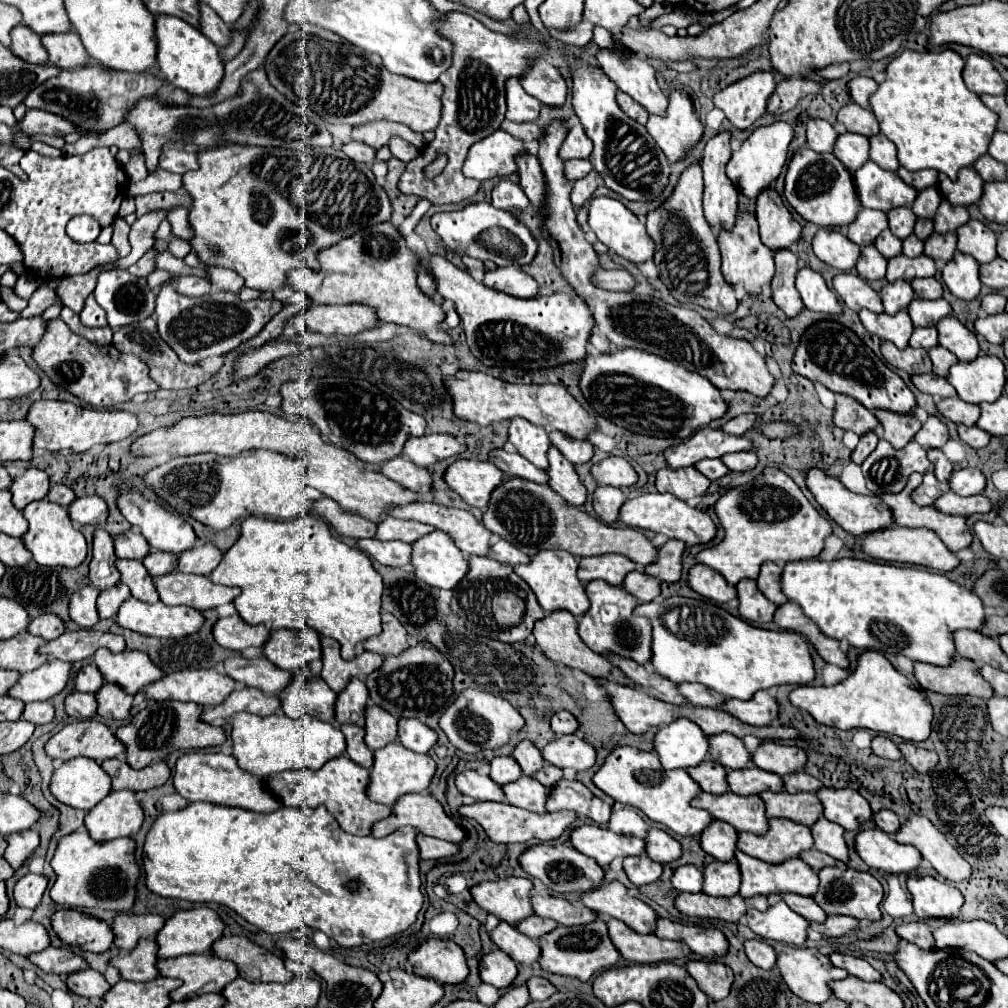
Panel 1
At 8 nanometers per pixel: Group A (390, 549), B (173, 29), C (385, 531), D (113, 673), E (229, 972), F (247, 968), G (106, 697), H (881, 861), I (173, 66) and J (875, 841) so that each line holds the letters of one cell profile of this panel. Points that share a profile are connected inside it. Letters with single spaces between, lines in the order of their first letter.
A
B I
C
D
E
F
G
H J

